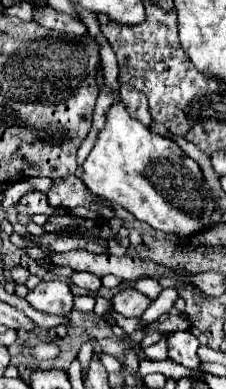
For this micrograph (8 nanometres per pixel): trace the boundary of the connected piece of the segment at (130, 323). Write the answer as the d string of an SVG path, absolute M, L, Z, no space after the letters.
M115 310L110 311L110 313L118 322L117 325L122 327L127 335L131 335L134 331L143 329L148 325L143 325L139 318L126 318L121 314L118 314Z

